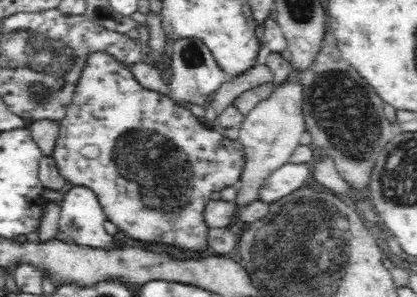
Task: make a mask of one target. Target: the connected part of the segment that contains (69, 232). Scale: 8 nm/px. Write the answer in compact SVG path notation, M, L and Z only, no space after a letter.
M72 186L60 201L57 232L53 239L83 243L83 247L117 247L103 228L106 215L95 193L85 186Z

